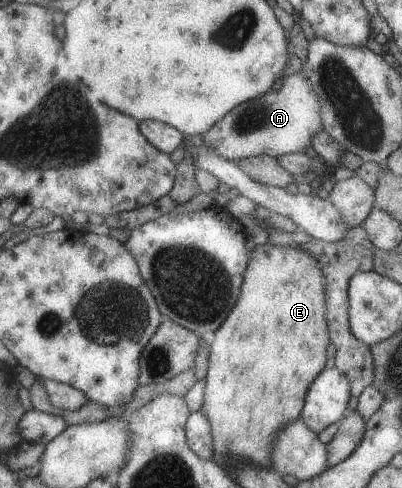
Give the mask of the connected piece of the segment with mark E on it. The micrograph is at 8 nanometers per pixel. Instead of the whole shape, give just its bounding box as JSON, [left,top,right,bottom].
[201,241,330,472]

